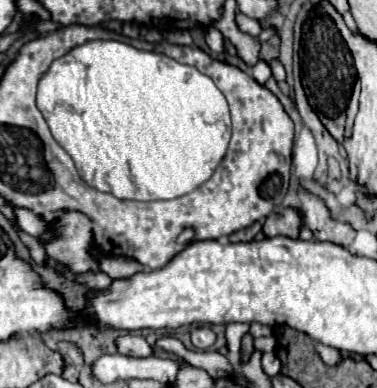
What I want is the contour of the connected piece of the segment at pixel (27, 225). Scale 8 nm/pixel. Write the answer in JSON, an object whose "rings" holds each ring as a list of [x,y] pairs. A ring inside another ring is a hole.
{"rings":[[[16,209],[16,219],[18,219],[18,225],[22,227],[22,231],[34,235],[34,237],[40,237],[48,227],[48,223],[44,223],[44,219],[36,219],[36,215],[32,215],[32,211],[20,211]]]}

